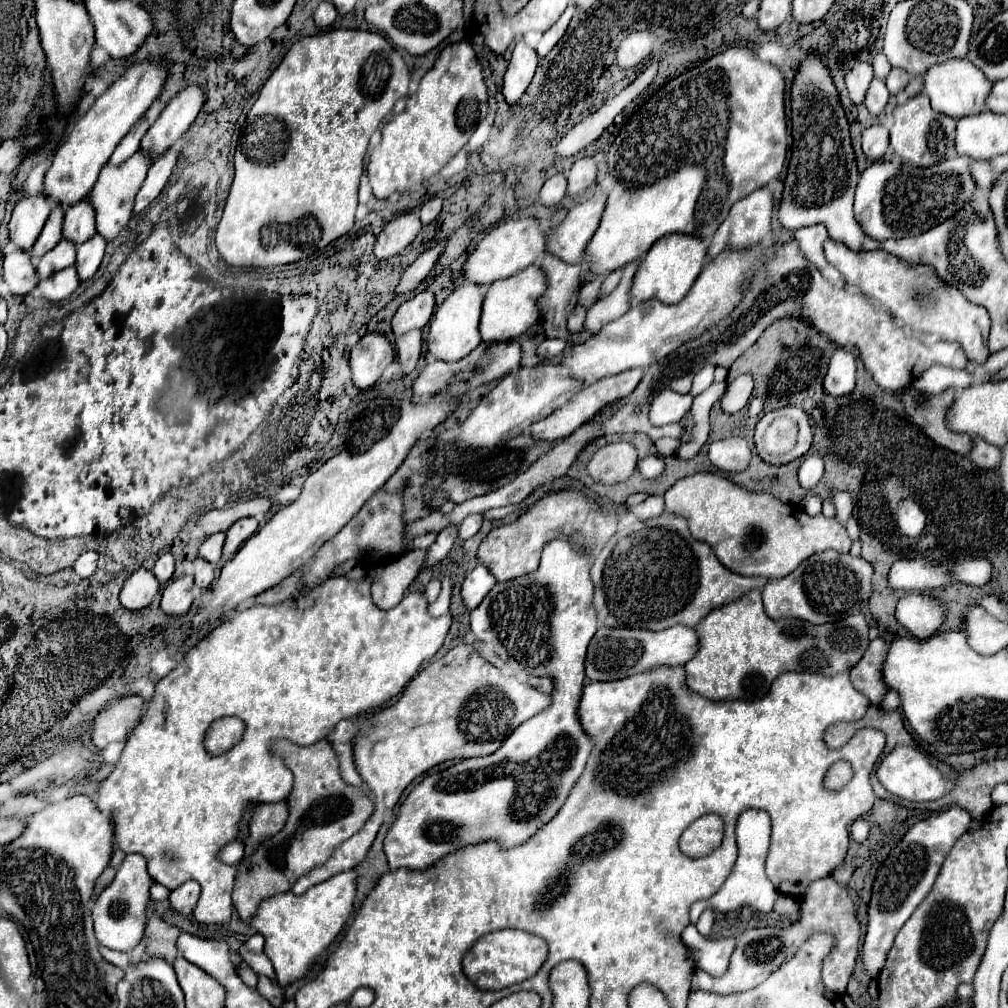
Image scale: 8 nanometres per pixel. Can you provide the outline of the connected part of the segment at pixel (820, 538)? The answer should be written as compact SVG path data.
M696 473L676 481L664 499L668 513L684 515L694 539L708 543L726 569L746 577L780 579L806 557L826 549L846 553L852 543L836 517L828 519L822 513L810 517L768 493L750 493L714 473Z

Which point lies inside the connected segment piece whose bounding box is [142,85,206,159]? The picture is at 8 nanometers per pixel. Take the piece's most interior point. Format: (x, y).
(184, 106)

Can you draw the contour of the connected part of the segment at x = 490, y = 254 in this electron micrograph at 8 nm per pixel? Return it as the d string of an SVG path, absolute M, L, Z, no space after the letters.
M526 217L504 221L496 225L472 251L472 255L464 265L464 279L480 285L490 285L498 279L512 277L522 269L530 267L544 251L546 251L546 231L538 219Z

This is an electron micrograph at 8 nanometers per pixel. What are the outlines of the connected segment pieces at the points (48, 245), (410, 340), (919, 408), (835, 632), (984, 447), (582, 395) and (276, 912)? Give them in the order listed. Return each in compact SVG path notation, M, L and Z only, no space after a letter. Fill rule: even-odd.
M56 203L38 241L30 249L30 255L34 261L38 261L46 251L50 251L62 239L62 221L64 221L64 207L60 203Z
M414 329L414 331L408 331L400 337L396 337L396 353L398 353L398 359L404 367L404 371L406 373L414 371L414 367L420 359L420 353L422 353L422 331Z
M912 385L902 395L902 405L912 411L914 423L938 445L966 455L970 449L970 437L964 433L954 433L946 427L944 413L954 401L954 389L946 389L940 395L928 395L916 391Z
M752 589L740 599L712 609L696 627L698 653L684 665L686 683L708 699L756 701L766 695L782 671L842 673L850 671L868 647L868 623L862 613L850 621L810 625L800 619L770 619L762 609L762 593Z
M972 437L972 449L968 453L968 459L974 461L980 469L994 469L998 465L1000 449L994 445L988 445L980 437Z
M628 369L628 371L624 371L624 373L604 377L604 379L596 381L596 383L592 383L590 387L582 389L582 391L578 393L578 397L574 397L574 399L572 399L570 403L566 403L564 407L556 409L556 411L554 411L552 415L548 415L546 419L536 421L534 425L530 425L528 431L526 431L526 435L530 435L530 437L536 439L536 441L558 441L558 439L564 439L564 437L568 437L570 433L574 433L574 429L578 429L582 423L590 421L590 419L600 411L600 407L604 407L606 403L612 403L612 401L616 401L616 399L622 399L622 397L630 395L630 393L636 389L636 385L640 383L640 379L642 379L642 369Z
M344 871L324 883L310 887L304 895L286 891L260 901L256 915L250 919L248 925L266 939L264 953L272 961L280 987L302 979L308 973L308 967L336 939L354 907L354 897L356 875L354 871Z

